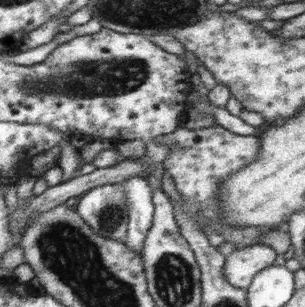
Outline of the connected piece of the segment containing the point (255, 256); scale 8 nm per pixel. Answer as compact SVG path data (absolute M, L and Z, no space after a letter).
M257 244L238 249L228 256L226 275L232 284L241 289L252 286L260 272L274 266L278 252L272 246Z

